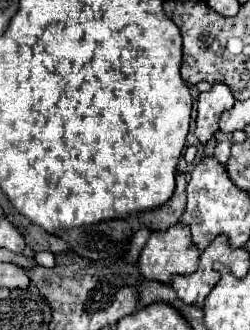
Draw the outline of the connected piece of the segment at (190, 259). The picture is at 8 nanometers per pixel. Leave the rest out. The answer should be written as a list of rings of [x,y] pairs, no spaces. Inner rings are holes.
[[[174,223],[168,231],[152,231],[140,253],[140,269],[146,279],[170,283],[174,275],[190,275],[196,271],[200,251],[190,239],[188,227]]]

